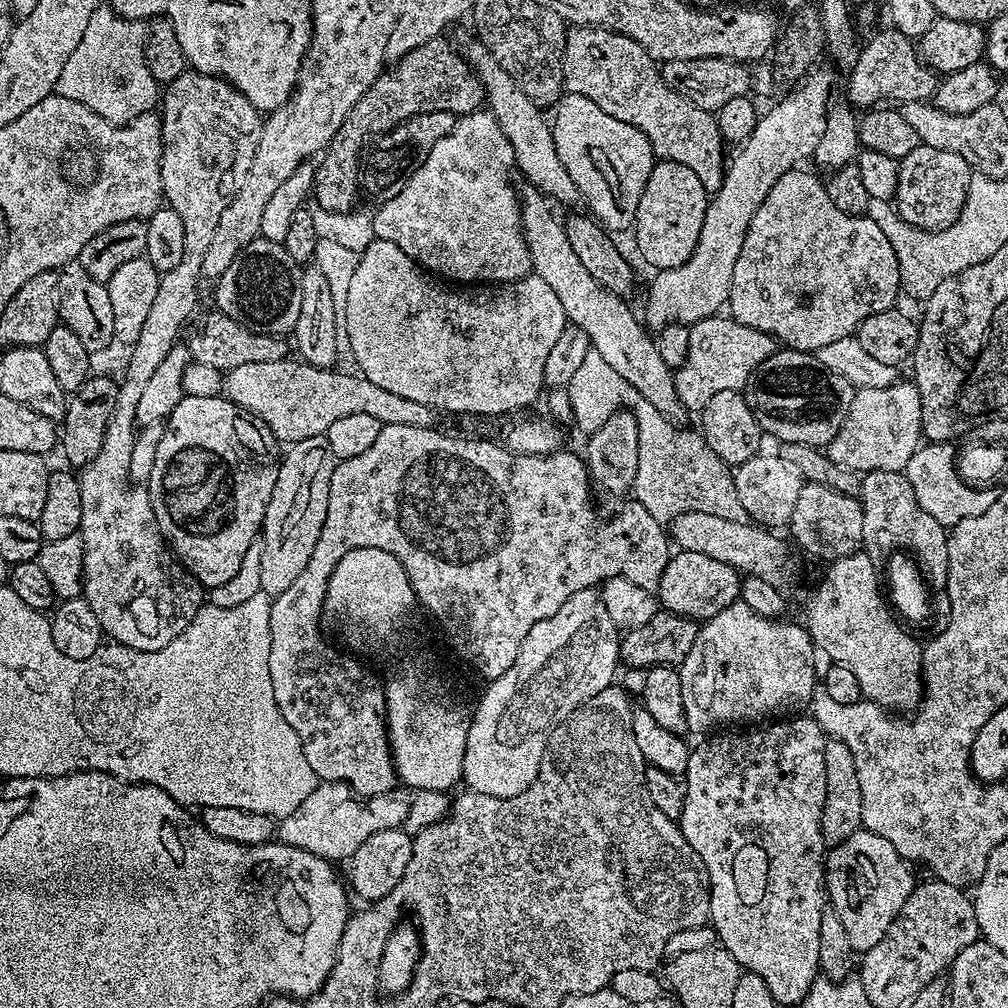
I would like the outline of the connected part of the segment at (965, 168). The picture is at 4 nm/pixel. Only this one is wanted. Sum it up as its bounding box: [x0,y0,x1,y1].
[894,144,972,232]

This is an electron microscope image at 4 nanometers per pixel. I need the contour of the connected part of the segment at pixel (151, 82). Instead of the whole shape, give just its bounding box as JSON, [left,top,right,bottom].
[56,6,158,124]

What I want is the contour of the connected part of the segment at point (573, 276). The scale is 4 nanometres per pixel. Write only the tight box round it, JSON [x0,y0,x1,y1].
[518,182,686,422]

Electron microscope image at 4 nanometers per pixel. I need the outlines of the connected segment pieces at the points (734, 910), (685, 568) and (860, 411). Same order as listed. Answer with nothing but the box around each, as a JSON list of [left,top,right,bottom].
[[679,715,826,1006],[657,551,741,622],[826,382,922,474]]

